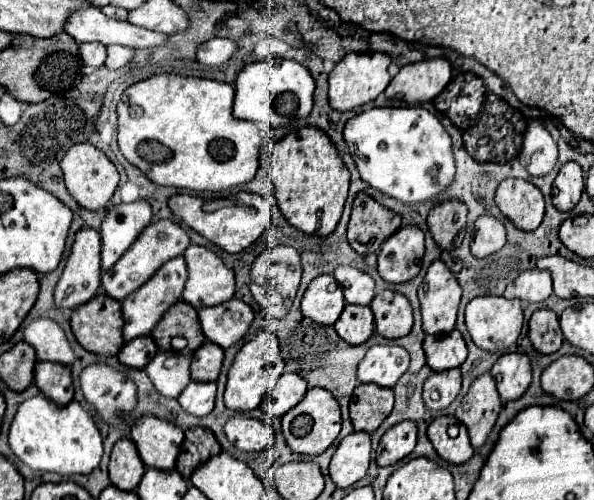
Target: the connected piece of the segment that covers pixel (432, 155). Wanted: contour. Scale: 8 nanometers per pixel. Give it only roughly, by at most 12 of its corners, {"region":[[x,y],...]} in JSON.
{"region":[[424,108],[344,128],[360,178],[404,204],[444,192],[452,142]]}

